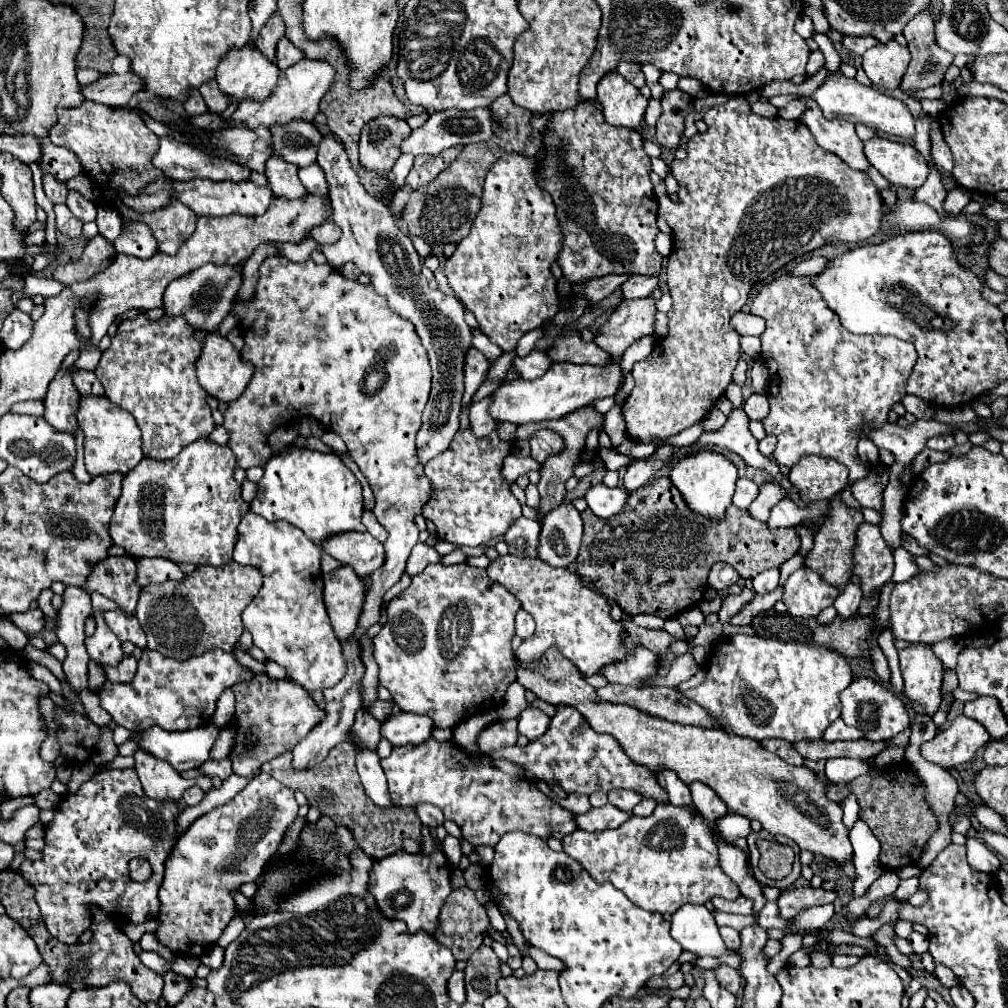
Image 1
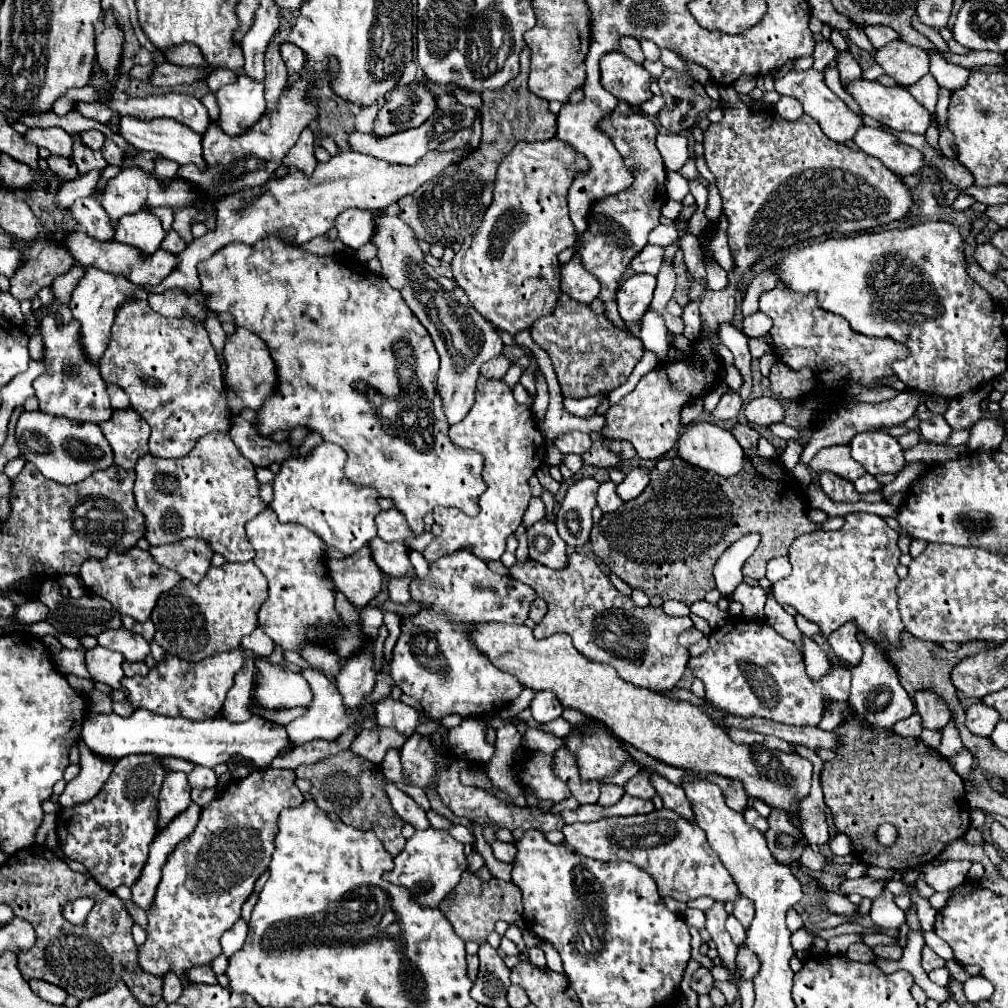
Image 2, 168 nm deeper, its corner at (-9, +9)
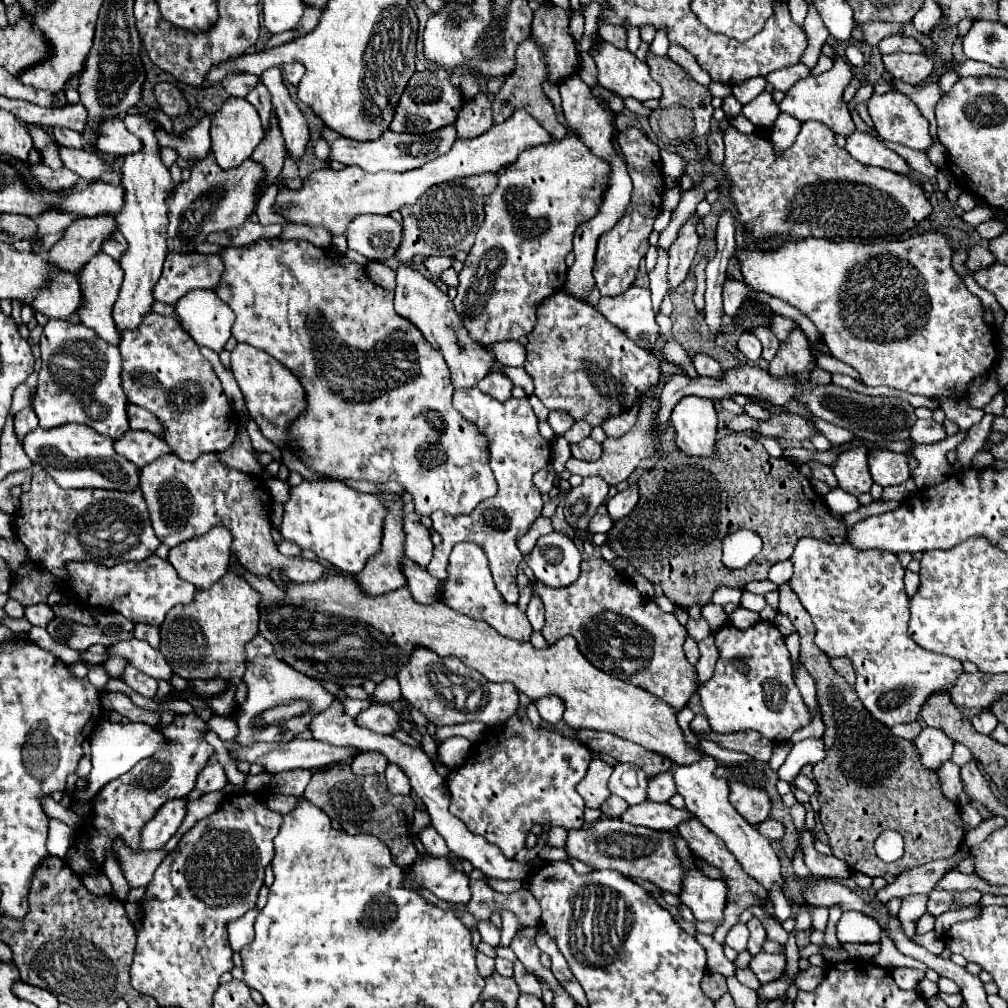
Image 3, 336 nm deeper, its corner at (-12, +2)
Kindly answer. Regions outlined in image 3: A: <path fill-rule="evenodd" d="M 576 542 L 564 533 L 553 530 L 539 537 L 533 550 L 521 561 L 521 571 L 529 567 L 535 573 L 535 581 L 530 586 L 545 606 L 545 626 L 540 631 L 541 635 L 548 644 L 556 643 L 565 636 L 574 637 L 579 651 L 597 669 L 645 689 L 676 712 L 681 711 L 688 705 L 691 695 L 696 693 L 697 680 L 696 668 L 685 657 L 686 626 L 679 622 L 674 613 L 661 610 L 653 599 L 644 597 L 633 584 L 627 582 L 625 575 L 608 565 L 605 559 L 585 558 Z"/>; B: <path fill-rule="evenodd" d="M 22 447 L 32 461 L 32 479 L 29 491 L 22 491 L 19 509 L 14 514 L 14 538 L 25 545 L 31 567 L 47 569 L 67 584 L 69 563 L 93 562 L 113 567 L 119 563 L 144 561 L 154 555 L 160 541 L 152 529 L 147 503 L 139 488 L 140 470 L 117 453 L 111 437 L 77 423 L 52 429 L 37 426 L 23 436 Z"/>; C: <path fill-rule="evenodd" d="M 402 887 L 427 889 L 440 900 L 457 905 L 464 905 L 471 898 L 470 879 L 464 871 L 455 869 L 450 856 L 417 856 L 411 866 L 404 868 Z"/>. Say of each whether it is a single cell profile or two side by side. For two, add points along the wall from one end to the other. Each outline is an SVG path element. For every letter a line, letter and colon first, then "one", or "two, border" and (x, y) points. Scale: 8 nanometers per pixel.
A: two, border (585, 558), (579, 565), (578, 577), (566, 586), (551, 587), (538, 579), (535, 580)
B: two, border (32, 464), (40, 465), (63, 488), (110, 488), (129, 491), (138, 487)
C: one

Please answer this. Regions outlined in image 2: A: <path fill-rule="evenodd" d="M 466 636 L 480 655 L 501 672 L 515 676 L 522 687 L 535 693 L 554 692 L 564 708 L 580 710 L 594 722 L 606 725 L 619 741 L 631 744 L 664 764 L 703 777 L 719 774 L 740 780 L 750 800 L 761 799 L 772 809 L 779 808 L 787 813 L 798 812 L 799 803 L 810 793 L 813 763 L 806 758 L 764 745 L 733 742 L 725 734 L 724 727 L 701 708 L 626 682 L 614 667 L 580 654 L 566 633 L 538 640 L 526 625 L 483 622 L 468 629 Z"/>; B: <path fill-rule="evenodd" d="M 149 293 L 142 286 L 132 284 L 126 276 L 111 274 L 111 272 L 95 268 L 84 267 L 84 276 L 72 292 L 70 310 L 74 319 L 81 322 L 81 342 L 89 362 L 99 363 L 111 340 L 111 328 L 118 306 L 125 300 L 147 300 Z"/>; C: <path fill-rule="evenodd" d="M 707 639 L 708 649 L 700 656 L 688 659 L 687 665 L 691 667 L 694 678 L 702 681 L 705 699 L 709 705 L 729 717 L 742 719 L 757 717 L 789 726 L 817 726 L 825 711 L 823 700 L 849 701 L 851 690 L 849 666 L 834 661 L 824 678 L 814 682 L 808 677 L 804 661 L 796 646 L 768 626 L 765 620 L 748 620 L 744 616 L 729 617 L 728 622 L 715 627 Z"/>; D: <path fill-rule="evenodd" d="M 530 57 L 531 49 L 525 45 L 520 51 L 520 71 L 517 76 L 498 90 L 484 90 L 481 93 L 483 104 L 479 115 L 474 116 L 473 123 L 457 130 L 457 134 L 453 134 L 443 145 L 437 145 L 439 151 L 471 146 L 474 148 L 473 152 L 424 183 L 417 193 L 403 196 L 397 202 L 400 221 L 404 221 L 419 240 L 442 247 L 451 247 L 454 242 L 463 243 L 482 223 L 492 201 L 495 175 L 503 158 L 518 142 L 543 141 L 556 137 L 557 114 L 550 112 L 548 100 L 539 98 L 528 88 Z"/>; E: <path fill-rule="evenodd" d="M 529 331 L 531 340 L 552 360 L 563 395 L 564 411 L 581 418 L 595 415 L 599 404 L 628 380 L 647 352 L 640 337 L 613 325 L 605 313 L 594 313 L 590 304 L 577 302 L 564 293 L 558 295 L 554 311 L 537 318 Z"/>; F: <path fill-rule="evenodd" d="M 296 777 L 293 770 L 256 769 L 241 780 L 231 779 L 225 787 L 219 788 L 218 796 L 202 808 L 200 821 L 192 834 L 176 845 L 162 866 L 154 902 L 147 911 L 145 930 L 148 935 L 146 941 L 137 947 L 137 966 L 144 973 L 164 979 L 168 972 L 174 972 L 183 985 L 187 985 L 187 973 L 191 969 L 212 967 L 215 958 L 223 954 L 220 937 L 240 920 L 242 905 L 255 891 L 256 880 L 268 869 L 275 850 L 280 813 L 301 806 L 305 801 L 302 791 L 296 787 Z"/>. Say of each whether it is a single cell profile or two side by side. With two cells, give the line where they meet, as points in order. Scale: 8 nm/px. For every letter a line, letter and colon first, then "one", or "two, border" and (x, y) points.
A: one
B: one
C: one
D: two, border (480, 114), (480, 141), (474, 148)
E: two, border (563, 397), (577, 399), (586, 396), (605, 397)
F: one

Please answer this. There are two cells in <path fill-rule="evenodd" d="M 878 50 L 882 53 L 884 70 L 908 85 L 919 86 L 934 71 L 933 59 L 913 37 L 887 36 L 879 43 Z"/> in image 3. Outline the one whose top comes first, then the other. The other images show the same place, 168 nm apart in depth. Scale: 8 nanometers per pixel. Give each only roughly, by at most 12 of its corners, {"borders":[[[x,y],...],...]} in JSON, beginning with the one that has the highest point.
{"borders":[[[891,35],[878,46],[882,55],[924,53],[913,37]],[[926,53],[882,55],[892,78],[919,86],[934,71]]]}

